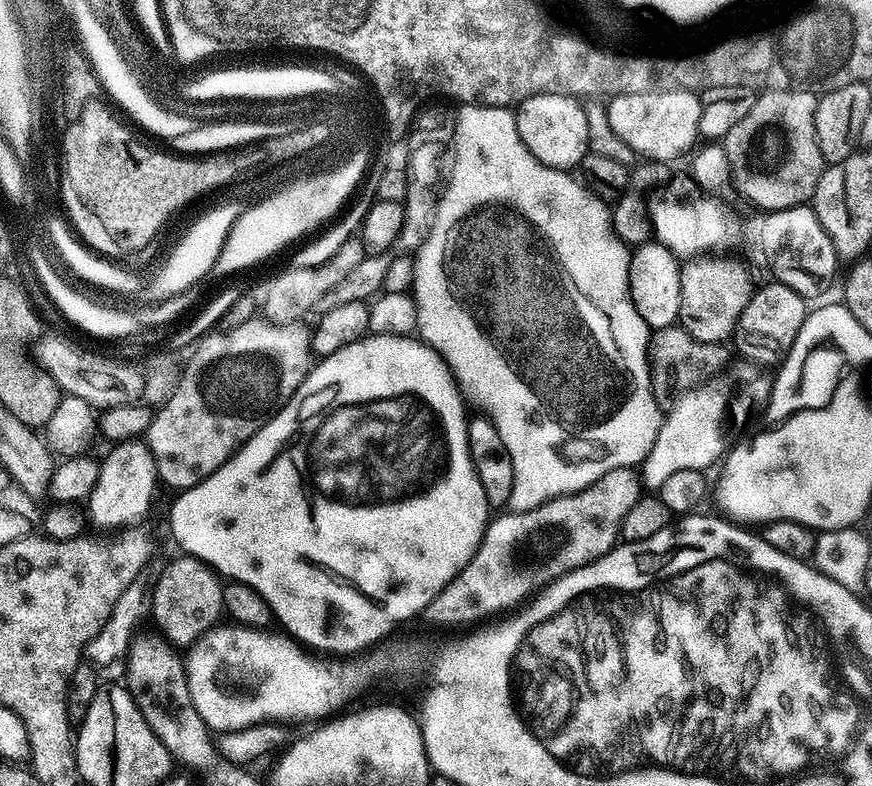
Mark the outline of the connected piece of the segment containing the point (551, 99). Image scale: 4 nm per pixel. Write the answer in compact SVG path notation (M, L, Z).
M538 94L515 105L516 130L538 162L561 170L572 170L588 155L588 116L579 99L562 94Z

